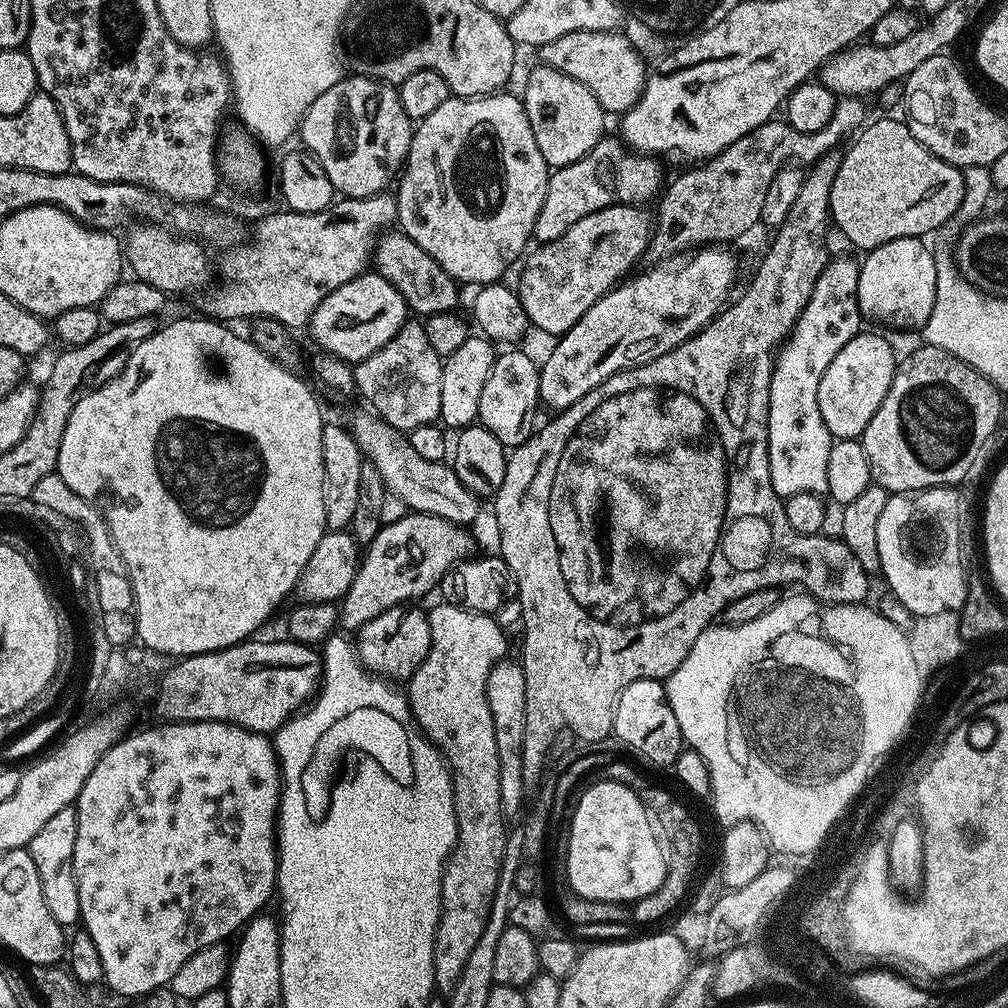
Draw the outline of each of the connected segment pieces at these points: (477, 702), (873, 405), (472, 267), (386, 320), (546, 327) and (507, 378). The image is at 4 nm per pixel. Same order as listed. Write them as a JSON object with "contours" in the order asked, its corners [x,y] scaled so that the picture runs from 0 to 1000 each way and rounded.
{"contours":[[[[437,597],[437,600],[434,601],[430,607],[426,606],[424,608],[425,612],[425,620],[427,621],[427,633],[429,634],[425,639],[425,648],[423,649],[423,653],[418,657],[415,661],[415,665],[409,670],[408,675],[404,676],[403,679],[403,689],[405,692],[405,701],[407,703],[408,713],[411,715],[412,721],[416,723],[420,729],[424,730],[426,734],[429,735],[430,738],[433,739],[434,742],[437,743],[443,759],[444,764],[448,768],[448,787],[450,788],[450,800],[452,801],[452,837],[448,840],[448,845],[444,848],[444,855],[464,855],[464,859],[456,859],[456,861],[464,861],[462,865],[460,865],[460,869],[466,869],[468,865],[470,865],[470,869],[468,871],[480,871],[480,875],[476,875],[476,877],[480,877],[480,906],[482,908],[486,907],[486,903],[488,902],[488,896],[490,895],[490,887],[492,886],[492,880],[494,880],[494,871],[496,870],[496,860],[498,859],[498,851],[500,850],[500,834],[504,832],[505,822],[503,820],[500,821],[500,816],[502,816],[502,811],[500,809],[500,805],[498,804],[498,788],[494,784],[494,740],[490,740],[490,712],[486,712],[486,700],[482,696],[482,673],[486,669],[486,665],[488,664],[488,660],[492,658],[493,654],[499,652],[501,650],[500,647],[504,643],[504,639],[500,636],[500,627],[495,623],[494,620],[491,619],[489,612],[487,610],[481,609],[479,607],[468,607],[464,603],[456,603],[452,599],[446,599],[443,597]]],[[[854,327],[850,329],[835,347],[819,363],[819,371],[815,371],[815,379],[812,383],[812,407],[815,407],[815,419],[830,437],[847,437],[856,434],[863,415],[875,403],[875,395],[885,382],[889,370],[891,352],[885,341],[877,333],[869,329]]],[[[504,89],[489,91],[486,95],[469,95],[467,97],[445,97],[431,109],[419,120],[412,124],[409,133],[409,144],[405,146],[405,157],[399,164],[396,172],[397,188],[391,190],[393,195],[393,218],[395,219],[396,229],[407,235],[442,272],[446,272],[448,277],[457,283],[468,282],[467,284],[479,284],[482,282],[493,281],[496,274],[504,266],[504,261],[519,248],[530,234],[532,217],[538,208],[538,200],[544,191],[544,176],[546,168],[538,157],[538,149],[534,149],[534,141],[530,141],[530,129],[526,125],[526,117],[520,108],[520,100],[515,94],[507,95]]],[[[365,268],[335,284],[335,288],[325,290],[323,296],[315,300],[304,325],[310,328],[314,346],[352,363],[381,343],[403,319],[404,313],[401,313],[406,310],[399,292],[395,292],[395,288],[391,288],[376,270]]],[[[606,202],[603,206],[578,214],[573,220],[569,220],[569,224],[563,226],[553,238],[545,238],[535,243],[536,247],[521,260],[520,267],[516,270],[516,286],[514,285],[516,299],[529,326],[537,325],[538,328],[545,329],[549,335],[559,333],[571,322],[577,312],[594,294],[599,293],[612,281],[613,276],[624,269],[622,266],[634,256],[645,240],[645,214],[637,207],[638,205],[630,202]]],[[[500,347],[493,352],[482,375],[482,383],[478,383],[478,395],[474,395],[475,420],[501,442],[515,442],[520,439],[525,428],[524,416],[536,397],[536,366],[533,358],[528,358],[520,349],[508,348],[512,347]]]]}

